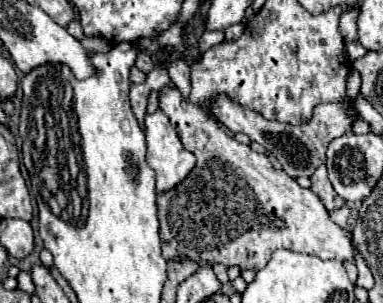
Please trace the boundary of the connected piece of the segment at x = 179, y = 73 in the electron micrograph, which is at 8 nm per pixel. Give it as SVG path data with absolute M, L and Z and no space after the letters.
M178 59L178 61L170 63L168 73L170 73L172 83L182 91L182 95L188 97L190 95L190 67L188 67L188 63Z

